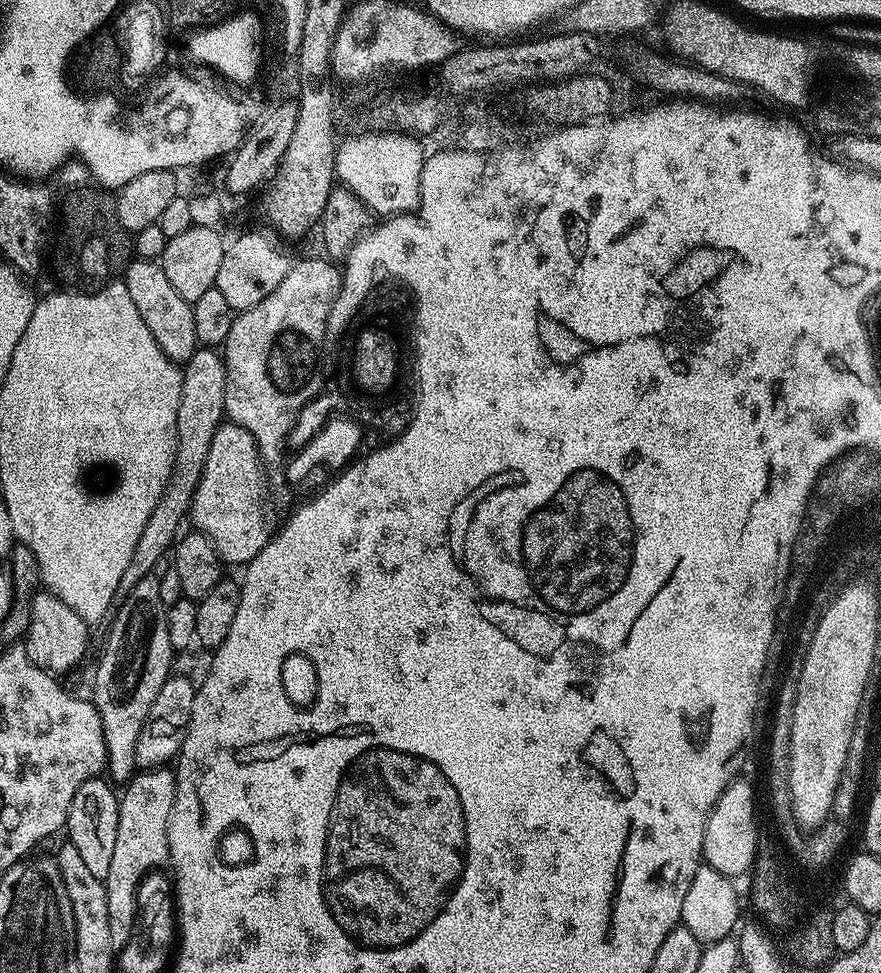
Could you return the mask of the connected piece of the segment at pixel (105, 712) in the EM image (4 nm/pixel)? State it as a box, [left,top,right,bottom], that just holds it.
[94,574,174,781]

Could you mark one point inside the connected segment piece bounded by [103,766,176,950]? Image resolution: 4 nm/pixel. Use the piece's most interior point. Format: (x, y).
(141, 845)

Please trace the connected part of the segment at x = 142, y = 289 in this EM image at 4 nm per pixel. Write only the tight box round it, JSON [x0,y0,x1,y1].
[122,259,198,366]

